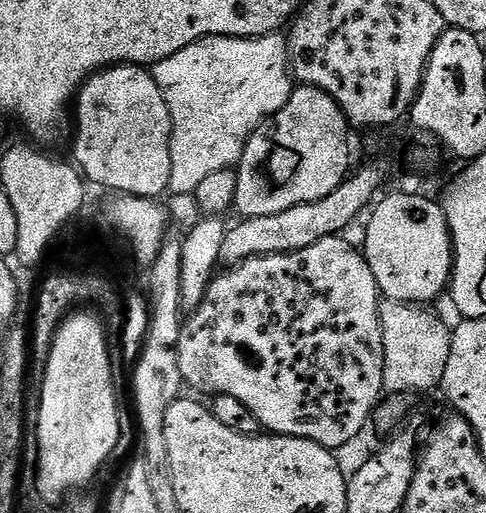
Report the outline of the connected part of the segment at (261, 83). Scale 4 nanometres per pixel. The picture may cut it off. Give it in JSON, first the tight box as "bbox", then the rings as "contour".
{"bbox":[150,33,294,194],"contour":[[[268,33],[264,37],[204,37],[151,66],[150,72],[170,107],[172,138],[168,187],[173,194],[195,194],[198,183],[202,183],[206,175],[239,166],[252,132],[262,119],[275,118],[276,113],[286,107],[294,88],[288,64],[288,43],[280,33]]]}

